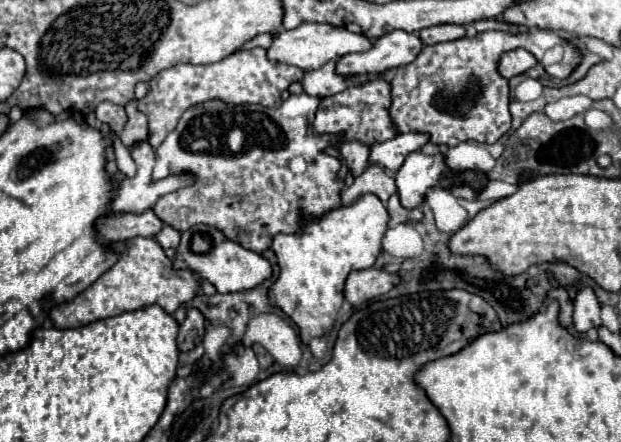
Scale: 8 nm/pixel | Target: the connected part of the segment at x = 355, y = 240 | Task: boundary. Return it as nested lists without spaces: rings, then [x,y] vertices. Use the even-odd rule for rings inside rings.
[[[361,195],[351,205],[341,205],[337,209],[329,209],[319,219],[305,219],[301,215],[299,231],[295,235],[275,235],[271,249],[277,257],[279,265],[279,277],[269,287],[269,299],[299,327],[299,337],[303,345],[309,345],[313,337],[321,337],[327,333],[337,317],[337,311],[343,303],[343,283],[351,271],[369,269],[377,255],[381,253],[381,239],[387,229],[389,213],[383,207],[383,203],[375,195]]]

